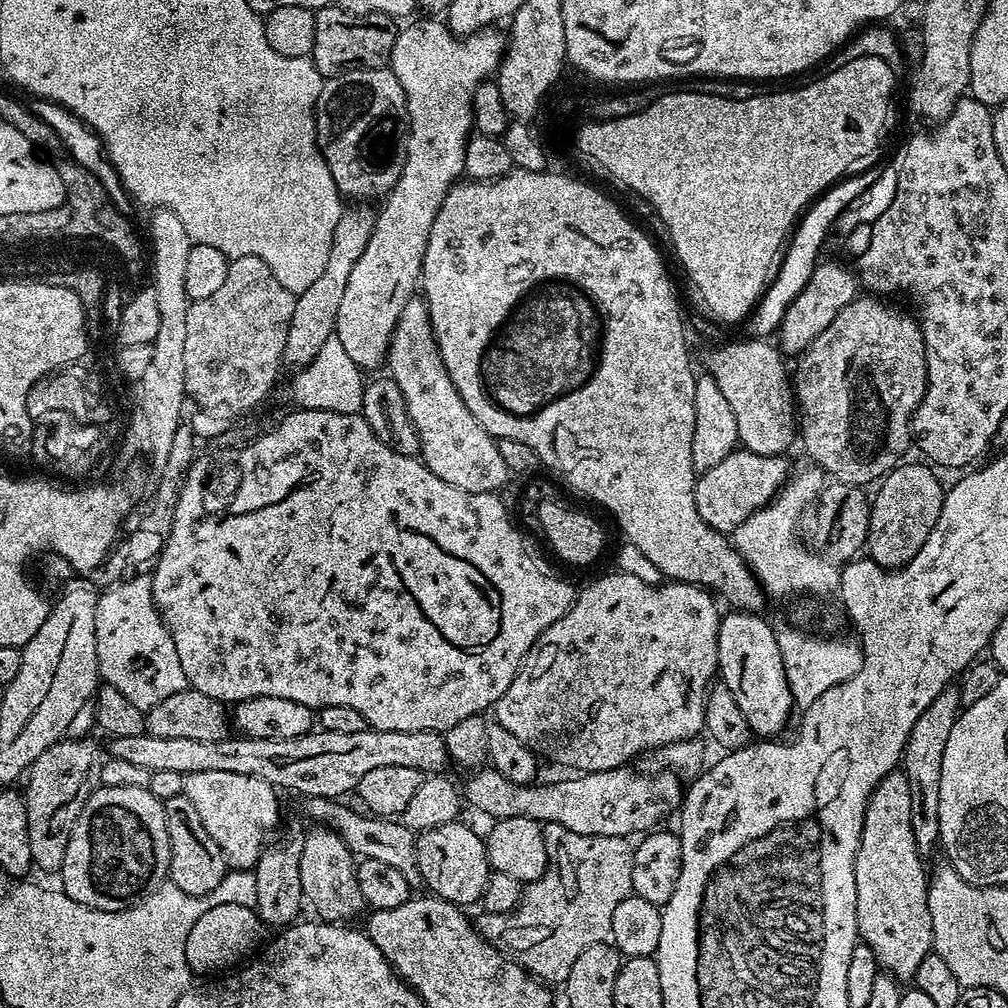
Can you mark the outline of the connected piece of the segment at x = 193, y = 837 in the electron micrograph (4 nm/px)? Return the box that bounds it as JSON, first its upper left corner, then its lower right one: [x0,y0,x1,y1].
[164,796,229,896]

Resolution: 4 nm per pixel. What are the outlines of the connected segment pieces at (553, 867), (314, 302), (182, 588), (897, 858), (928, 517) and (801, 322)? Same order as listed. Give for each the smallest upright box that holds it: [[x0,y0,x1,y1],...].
[[478,824,633,986],[284,202,377,370],[150,409,578,733],[854,771,933,981],[866,462,945,568],[778,260,858,353]]

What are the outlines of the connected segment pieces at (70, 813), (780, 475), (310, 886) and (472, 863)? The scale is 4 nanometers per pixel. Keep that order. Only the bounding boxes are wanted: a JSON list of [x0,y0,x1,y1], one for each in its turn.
[[22,738,106,873],[694,450,790,534],[302,826,366,924],[416,822,490,906]]

